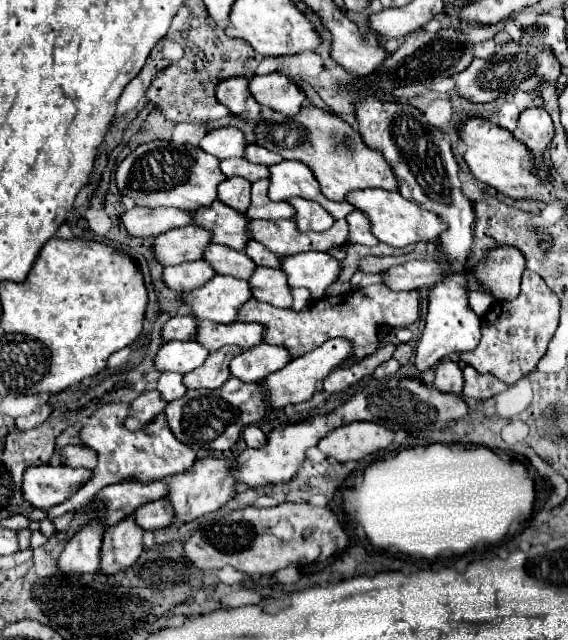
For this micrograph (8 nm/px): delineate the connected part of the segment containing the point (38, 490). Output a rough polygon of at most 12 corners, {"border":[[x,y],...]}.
{"border":[[26,469],[24,497],[38,509],[70,499],[90,469]]}

